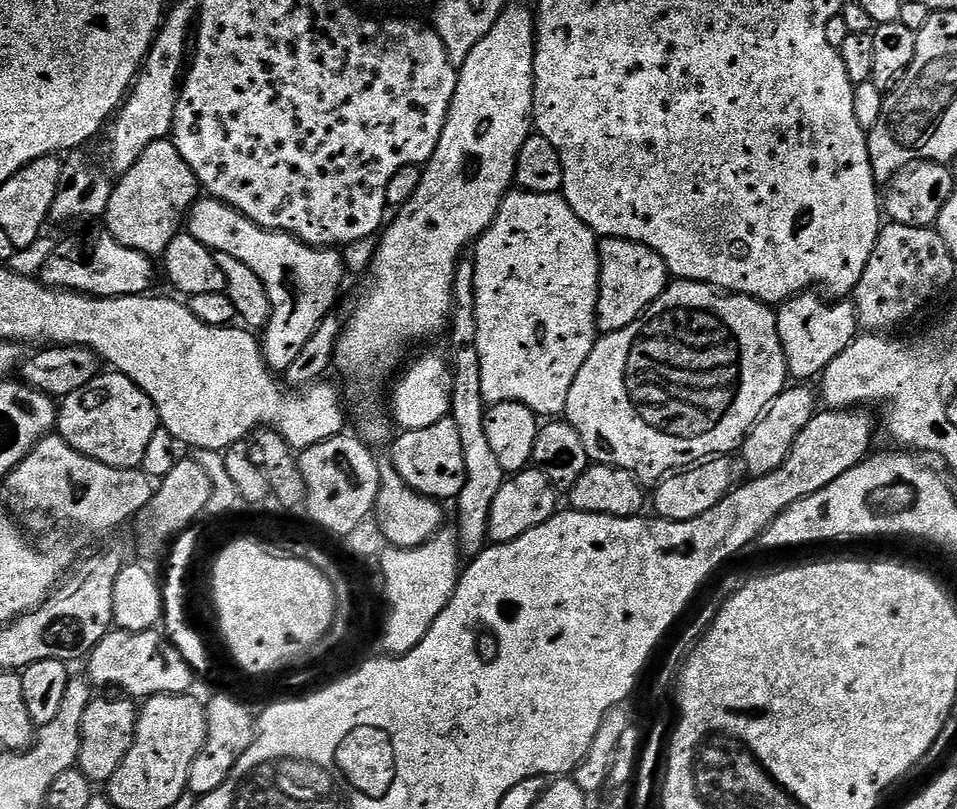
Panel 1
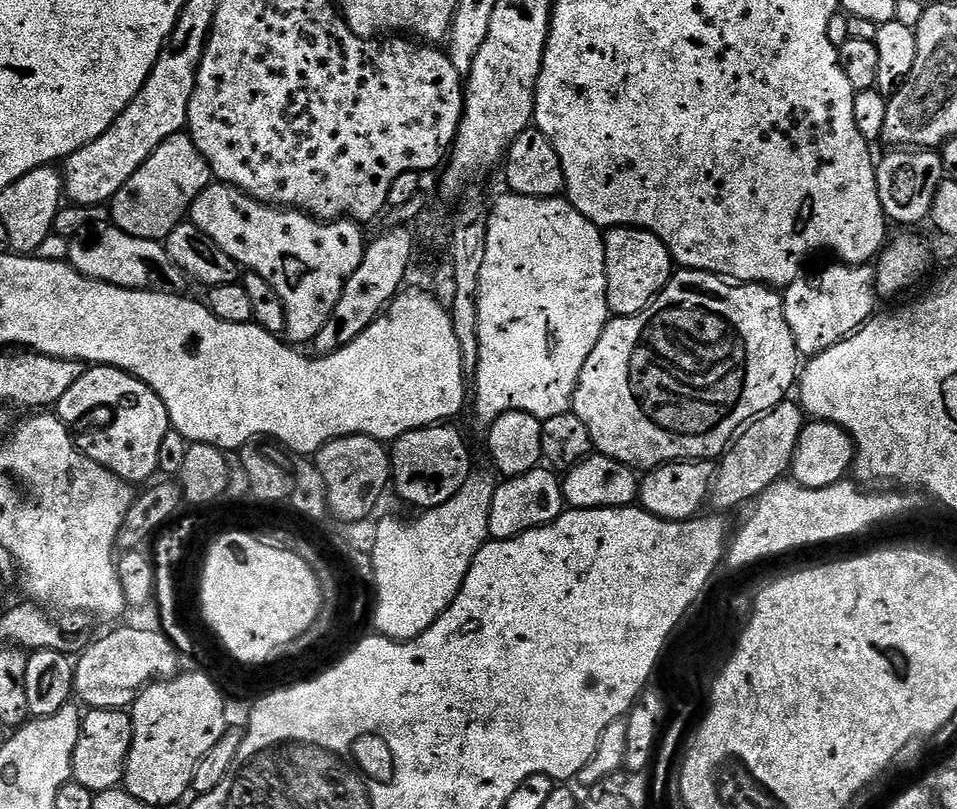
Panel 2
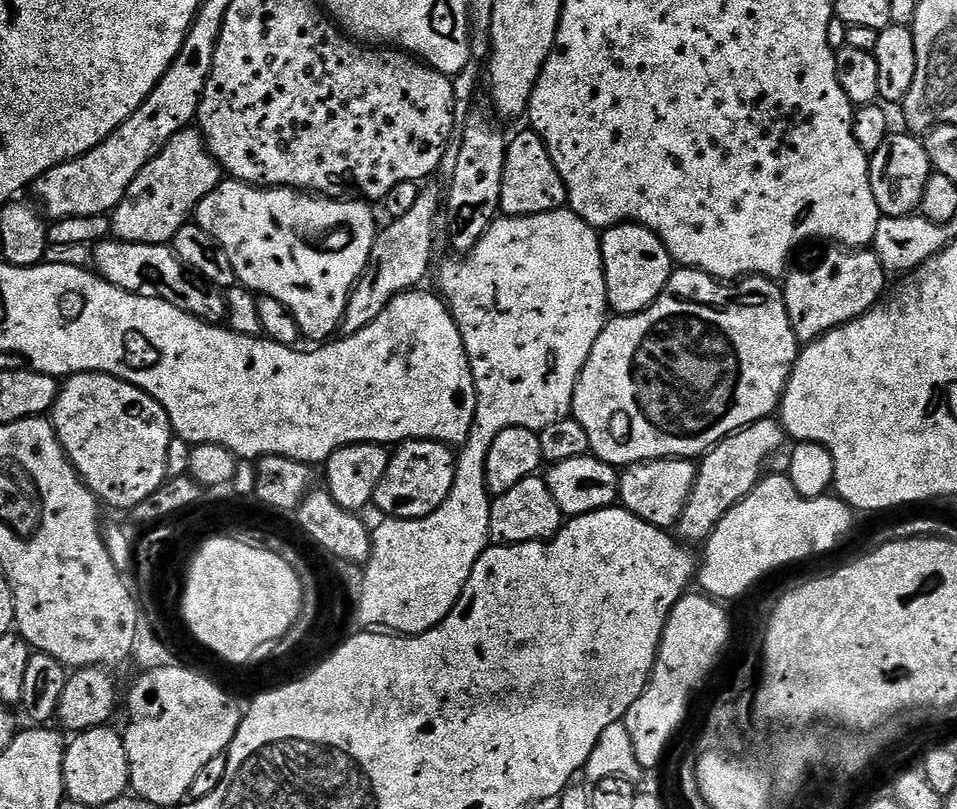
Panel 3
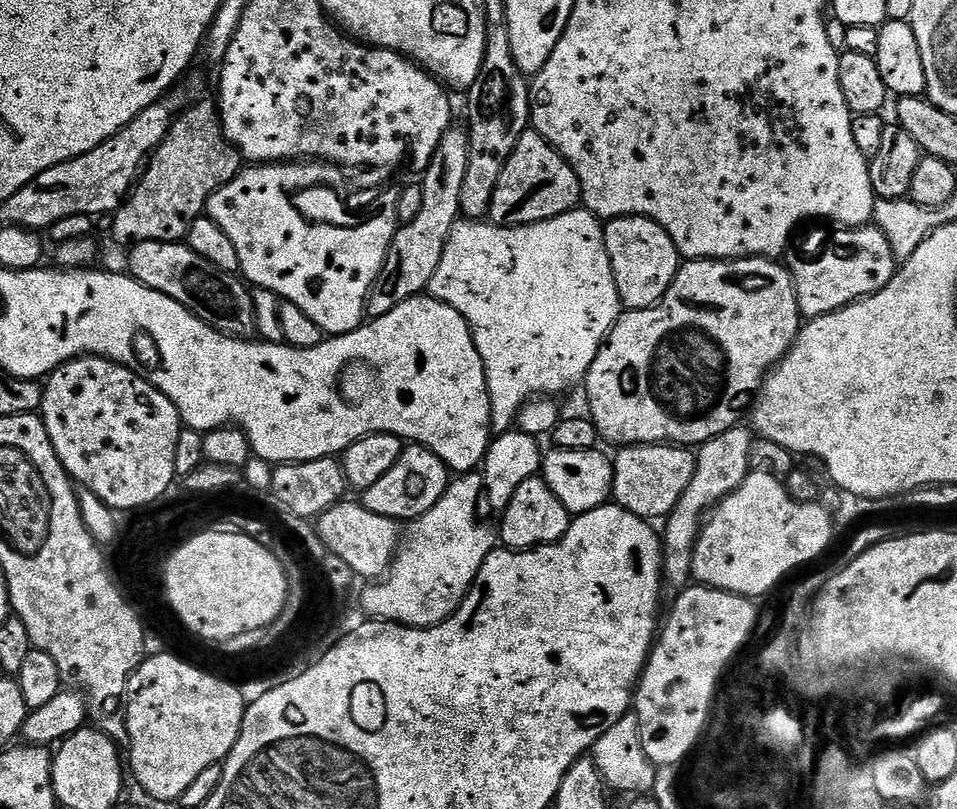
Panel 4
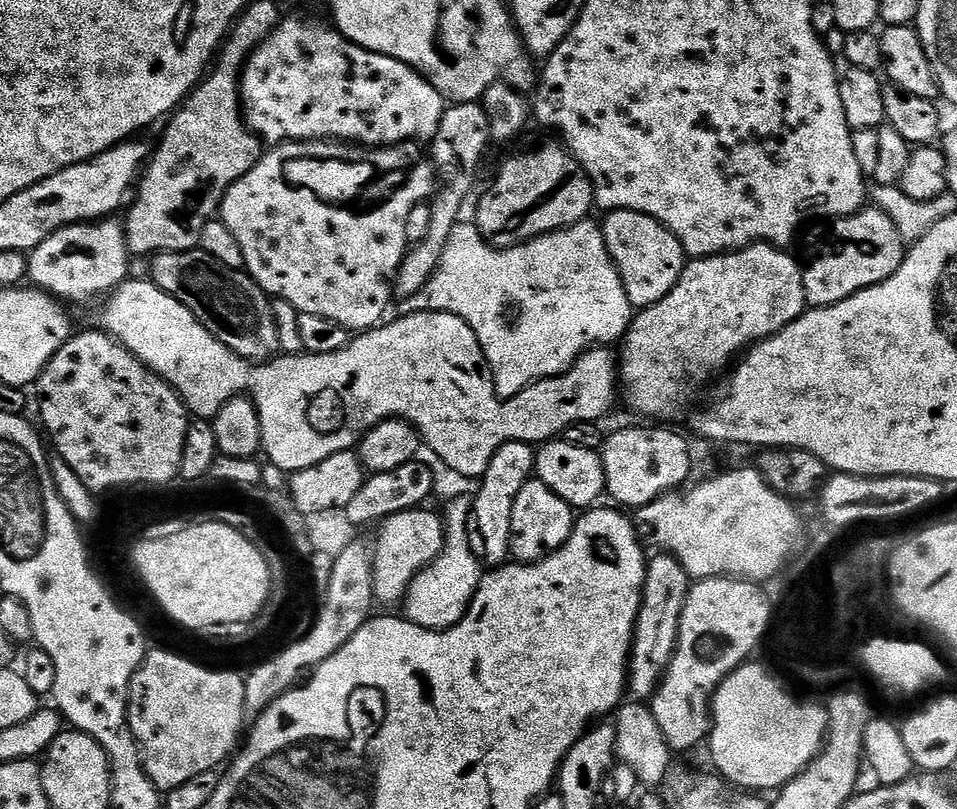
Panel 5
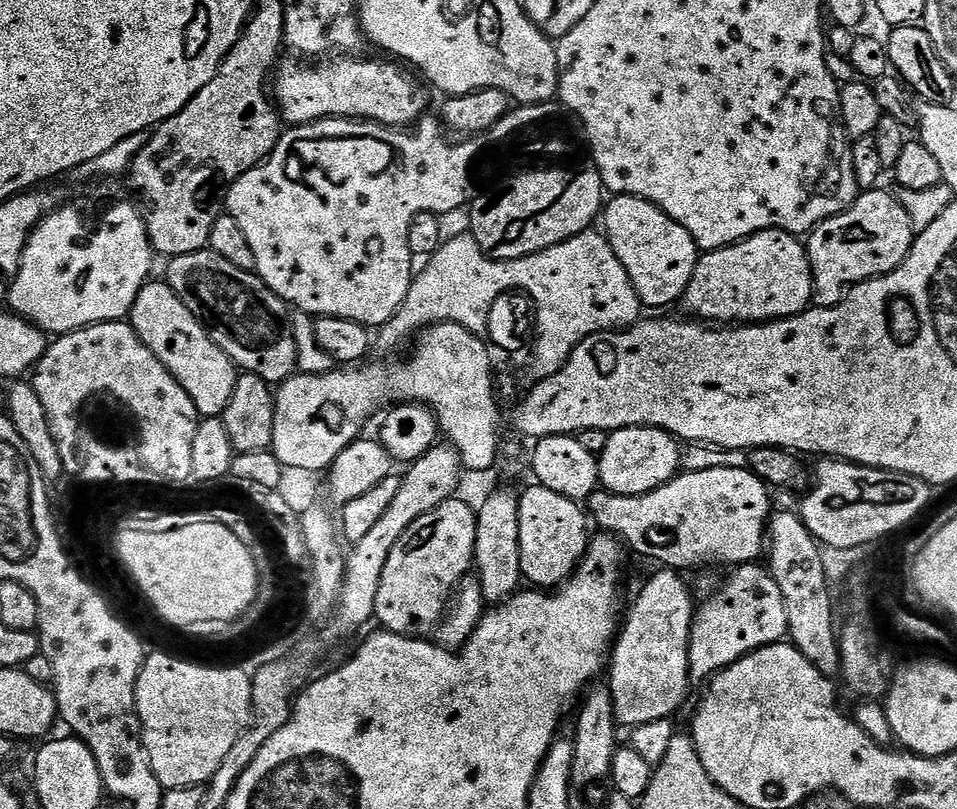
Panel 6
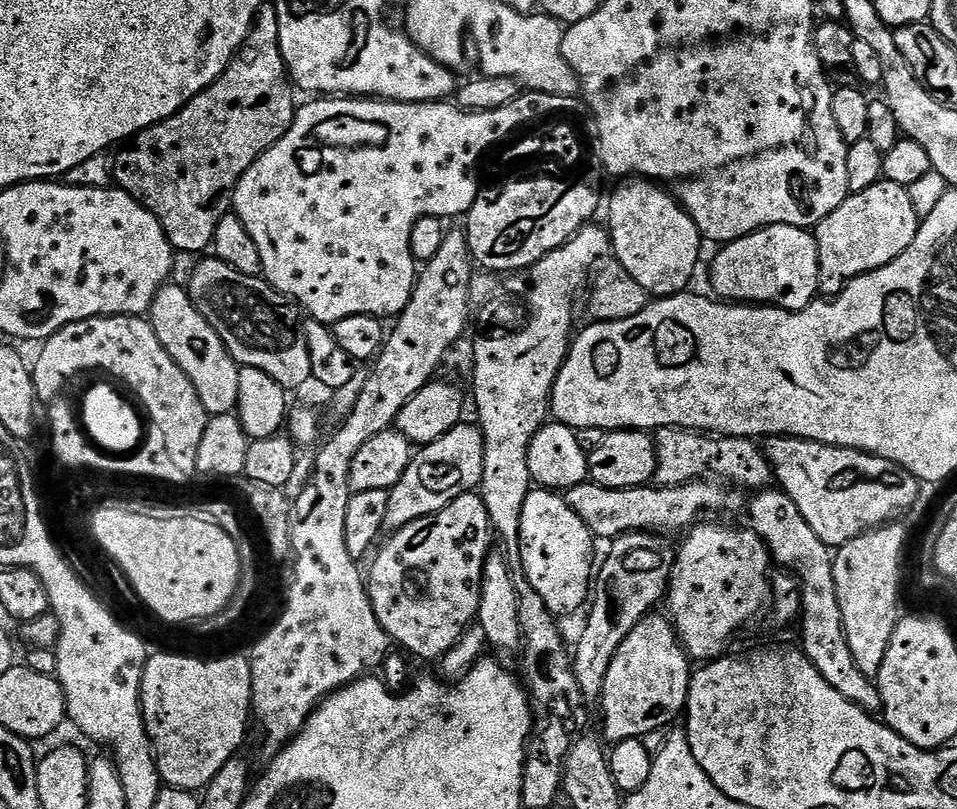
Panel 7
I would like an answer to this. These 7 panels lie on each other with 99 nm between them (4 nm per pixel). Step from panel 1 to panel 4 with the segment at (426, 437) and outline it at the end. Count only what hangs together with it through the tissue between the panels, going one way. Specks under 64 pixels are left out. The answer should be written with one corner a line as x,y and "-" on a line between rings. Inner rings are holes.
409,443
398,462
394,462
394,466
390,466
390,470
386,470
386,474
382,474
378,482
374,482
374,486
362,493
362,503
366,510
374,514
382,514
397,522
411,522
426,514
426,510
430,510
430,506
434,506
438,498
442,498
449,483
450,470
444,465
442,458
438,458
438,454
423,448
421,444

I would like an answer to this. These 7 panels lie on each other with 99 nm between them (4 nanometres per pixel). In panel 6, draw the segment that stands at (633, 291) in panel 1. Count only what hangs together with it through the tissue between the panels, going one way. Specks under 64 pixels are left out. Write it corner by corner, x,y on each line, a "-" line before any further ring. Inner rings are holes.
613,195
602,209
602,224
603,220
602,231
607,236
614,254
618,254
618,262
626,266
626,274
630,274
630,282
641,305
645,309
668,308
675,300
677,303
683,297
686,286
690,286
696,264
701,257
694,238
690,238
690,230
686,230
686,226
678,226
678,222
674,222
674,218
667,216
658,206
637,196

